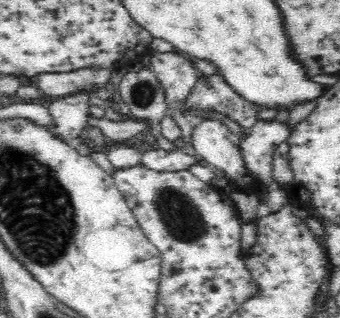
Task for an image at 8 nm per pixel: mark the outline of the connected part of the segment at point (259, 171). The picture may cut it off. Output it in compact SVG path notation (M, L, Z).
M257 120L239 140L239 151L247 171L267 185L267 190L281 189L270 179L273 170L273 153L278 145L286 142L291 129L286 122L274 120Z

